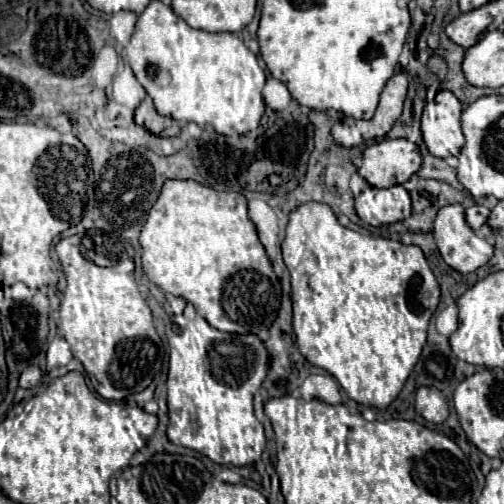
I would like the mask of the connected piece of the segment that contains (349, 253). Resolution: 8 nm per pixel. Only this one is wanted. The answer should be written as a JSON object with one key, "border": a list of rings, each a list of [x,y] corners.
{"border":[[[305,203],[301,207],[297,207],[295,211],[289,213],[289,223],[285,229],[285,241],[281,243],[283,249],[283,259],[285,265],[291,273],[291,287],[293,287],[293,329],[297,335],[297,347],[301,351],[301,355],[315,367],[321,367],[325,371],[329,371],[339,385],[343,387],[343,391],[349,395],[349,399],[353,399],[359,405],[367,405],[367,407],[377,407],[377,409],[387,409],[391,405],[391,401],[399,395],[399,391],[403,389],[407,377],[411,375],[421,349],[427,341],[427,325],[431,315],[435,313],[437,305],[439,305],[439,283],[427,263],[427,259],[423,257],[423,251],[417,245],[403,245],[399,241],[391,241],[391,239],[383,239],[383,237],[369,237],[369,235],[361,235],[357,231],[351,231],[343,225],[339,225],[333,209],[325,203]]]}

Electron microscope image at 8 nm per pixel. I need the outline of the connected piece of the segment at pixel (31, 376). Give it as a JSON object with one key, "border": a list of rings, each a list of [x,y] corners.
{"border":[[[35,365],[35,367],[27,367],[27,371],[21,373],[19,385],[23,389],[33,389],[35,385],[39,385],[39,381],[41,381],[41,369]]]}

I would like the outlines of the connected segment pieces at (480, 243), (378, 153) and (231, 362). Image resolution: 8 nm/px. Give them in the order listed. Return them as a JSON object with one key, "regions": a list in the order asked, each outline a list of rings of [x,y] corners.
{"regions":[[[[441,207],[433,229],[437,247],[447,265],[459,273],[471,273],[493,257],[493,245],[477,237],[465,219],[465,207]]],[[[383,139],[379,143],[369,145],[363,151],[363,165],[361,165],[359,173],[361,173],[361,177],[367,179],[369,185],[385,189],[385,187],[403,185],[405,181],[409,181],[409,177],[419,171],[421,161],[423,159],[421,159],[421,153],[415,143],[411,143],[407,139]]],[[[191,303],[183,315],[167,325],[169,361],[167,437],[175,445],[189,447],[213,459],[217,465],[255,463],[265,447],[263,425],[253,415],[253,395],[261,387],[269,355],[255,335],[231,335],[211,327]]]]}

